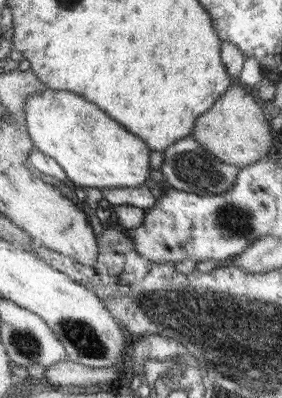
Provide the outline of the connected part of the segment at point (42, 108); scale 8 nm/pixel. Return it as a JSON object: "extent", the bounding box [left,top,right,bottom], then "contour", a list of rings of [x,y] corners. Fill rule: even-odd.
{"extent":[24,88,152,188],"contour":[[[46,88],[44,91],[33,93],[24,102],[25,127],[28,135],[44,155],[58,162],[66,172],[68,183],[82,187],[104,188],[133,188],[144,184],[152,171],[150,167],[150,152],[145,141],[137,135],[126,131],[120,123],[114,121],[106,112],[100,111],[96,105],[86,101],[82,96],[69,91],[58,91]]]}

